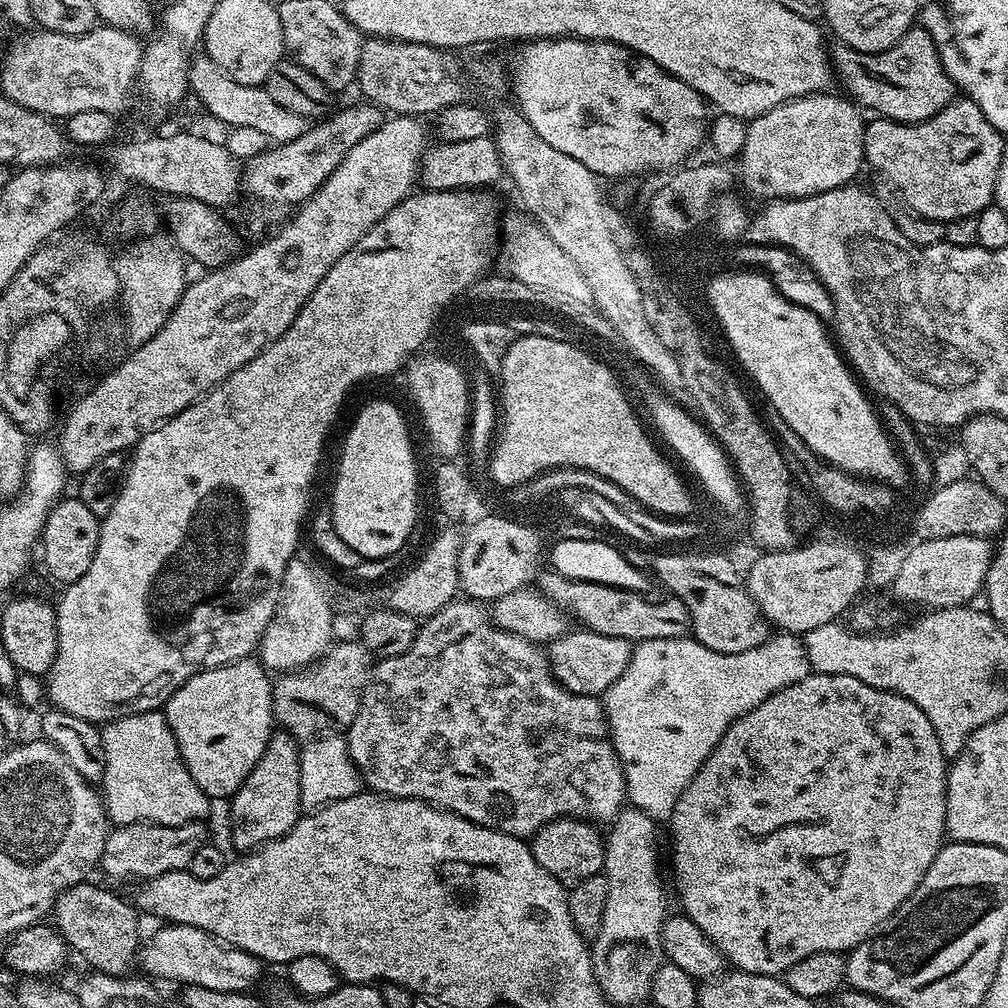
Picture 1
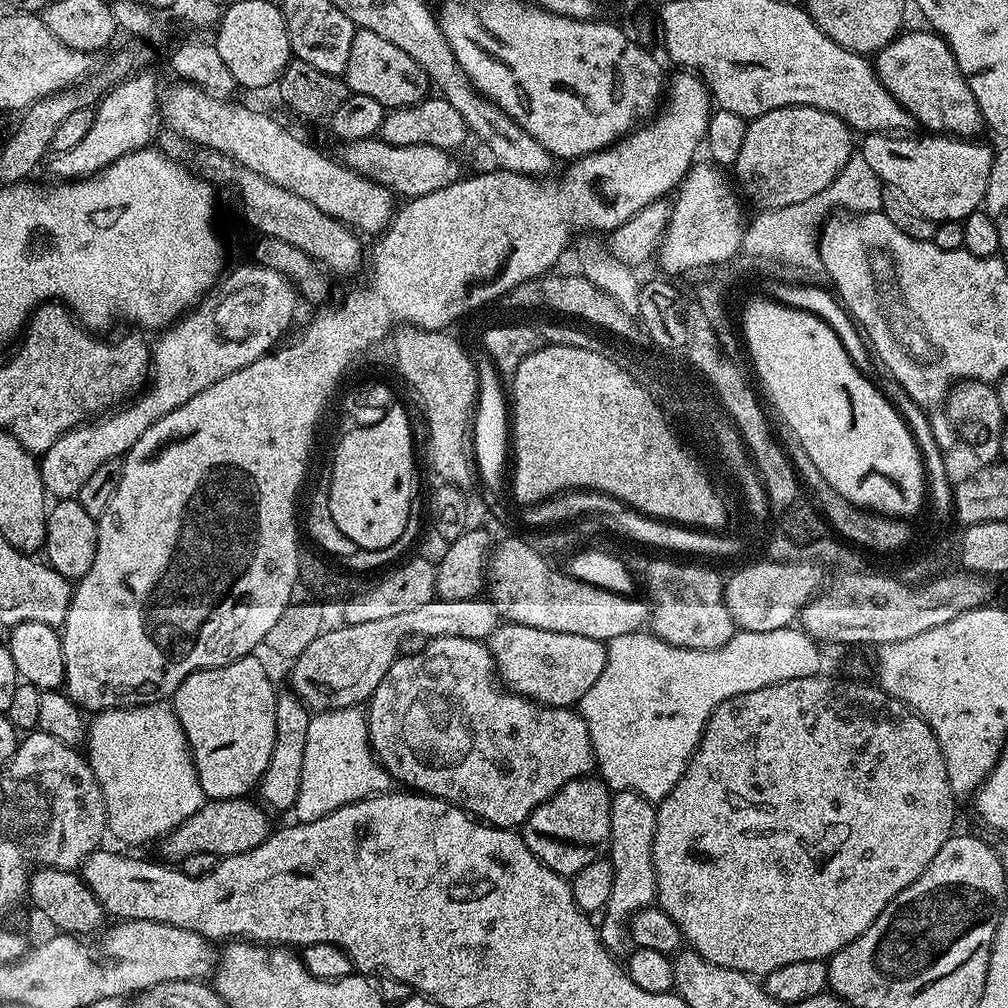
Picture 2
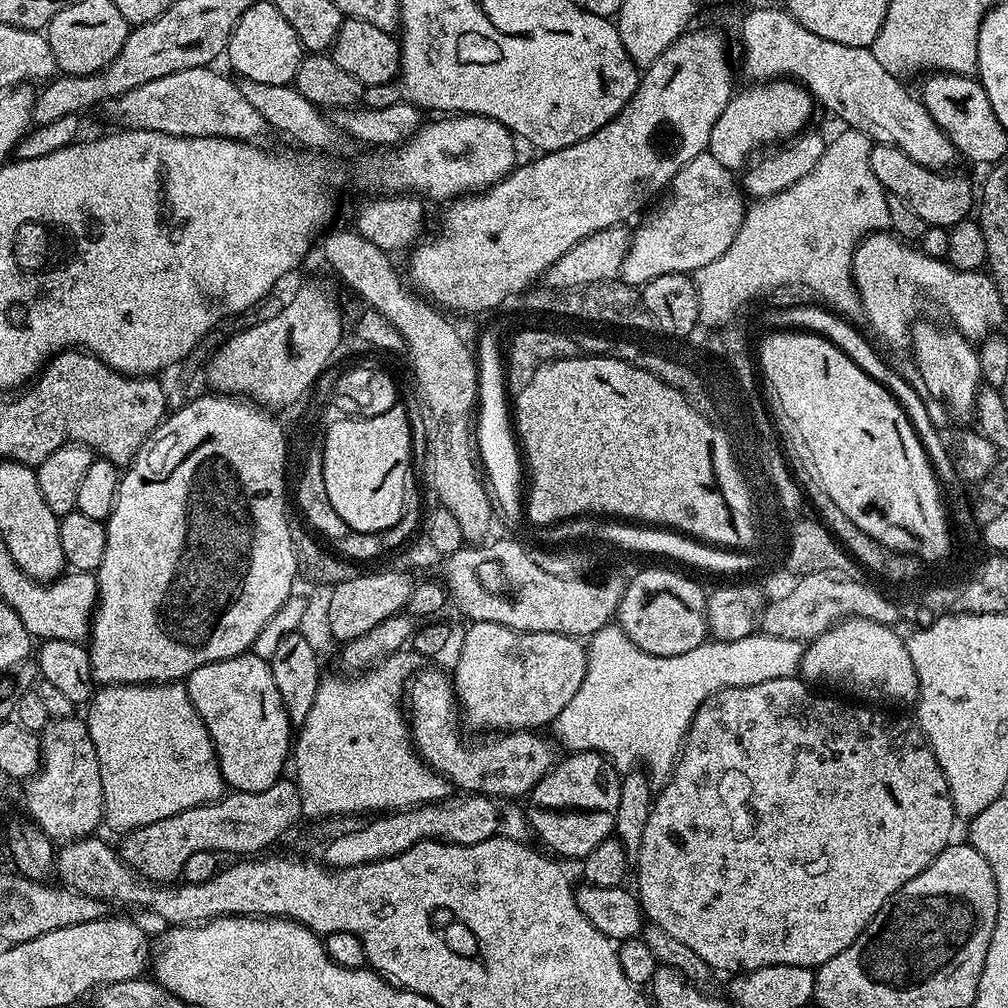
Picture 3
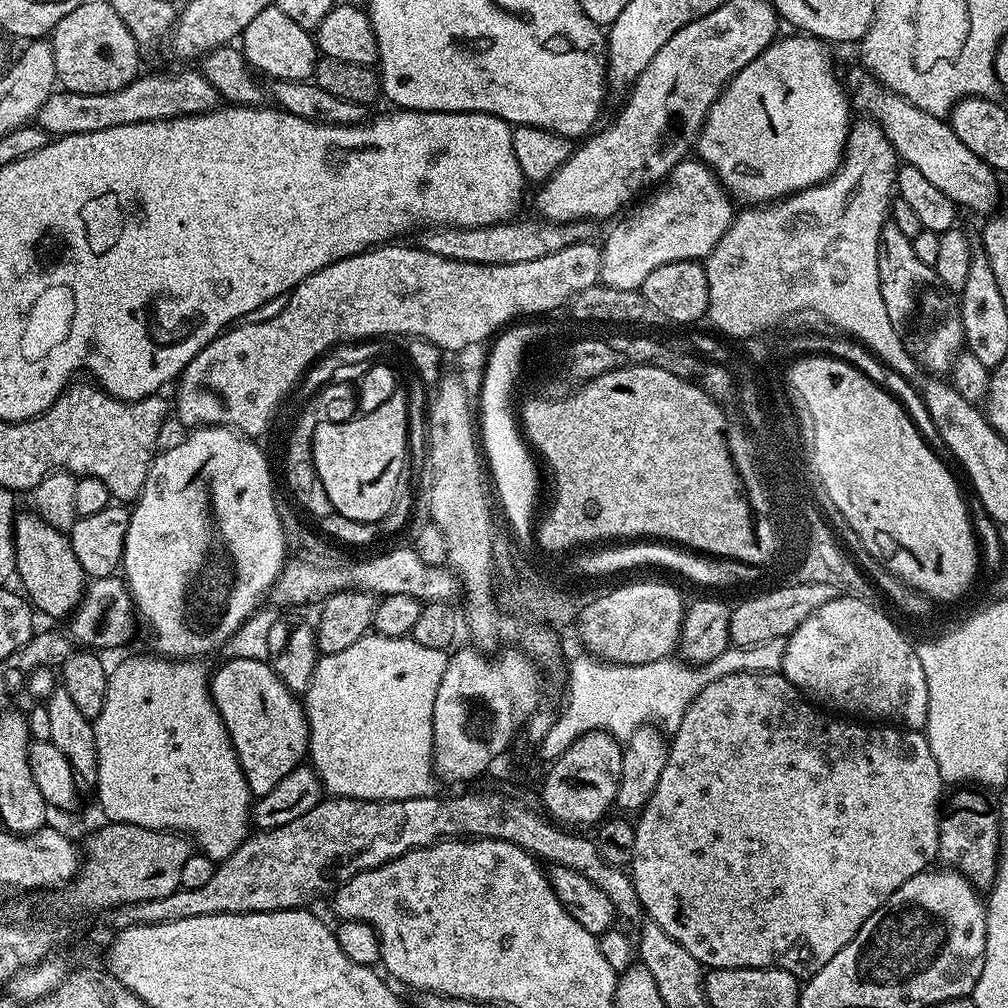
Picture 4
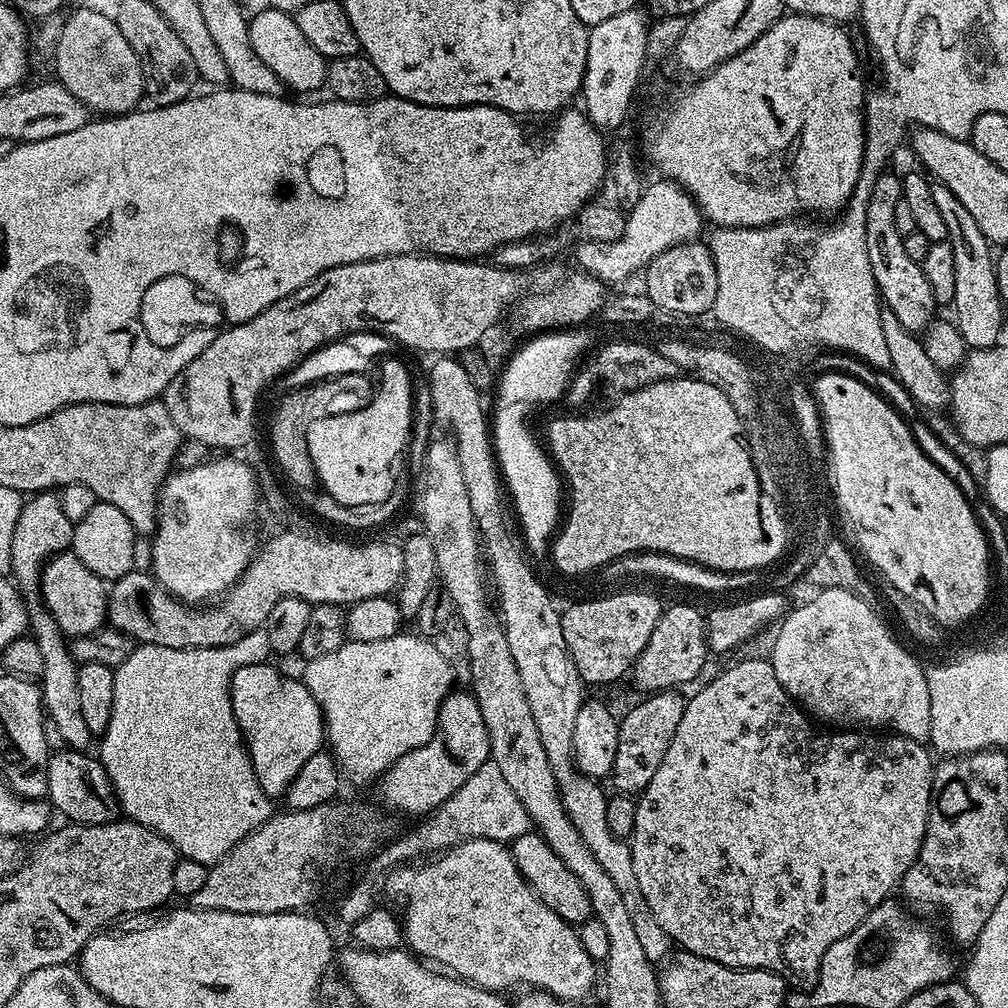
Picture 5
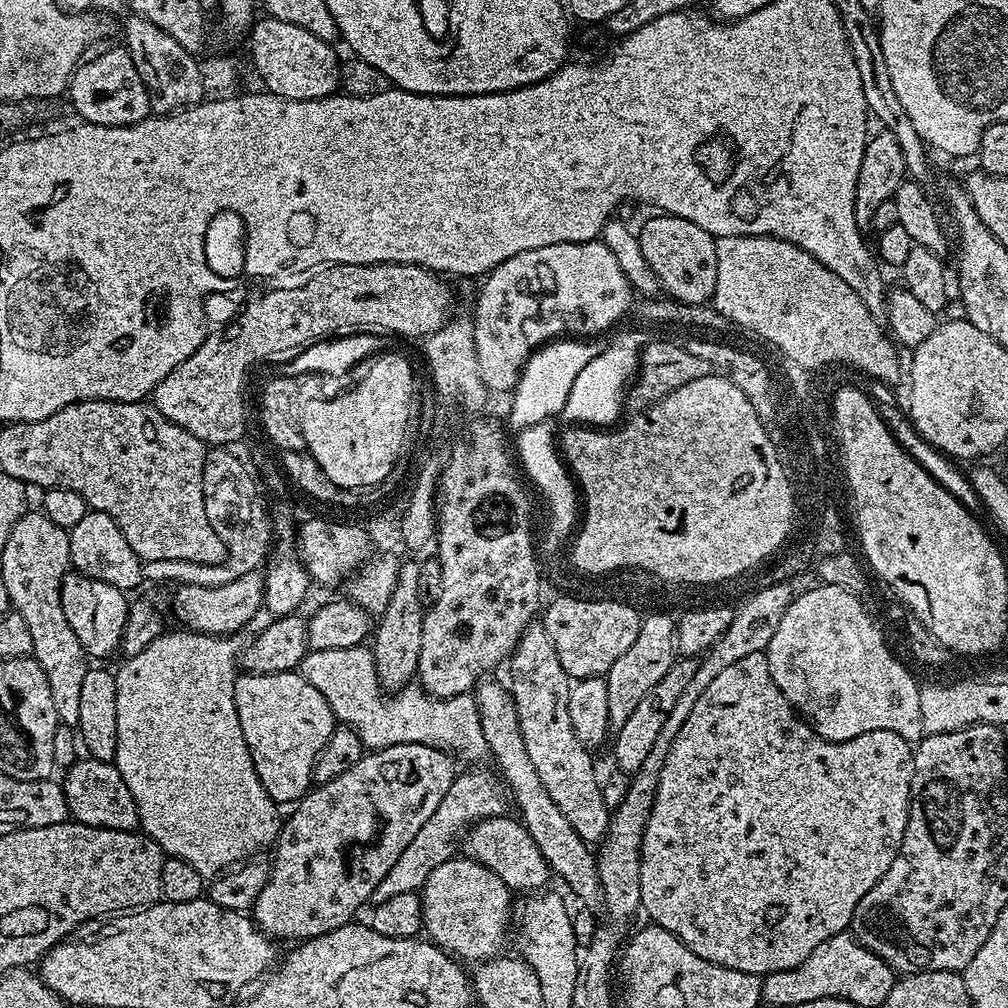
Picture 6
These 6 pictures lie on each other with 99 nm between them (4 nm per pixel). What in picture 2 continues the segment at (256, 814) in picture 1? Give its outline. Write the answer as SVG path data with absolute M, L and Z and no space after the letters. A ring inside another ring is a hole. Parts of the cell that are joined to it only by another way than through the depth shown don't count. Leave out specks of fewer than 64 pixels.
M280 690L276 694L274 708L276 733L274 734L274 750L270 754L268 768L258 785L259 799L269 809L284 812L295 809L298 792L302 786L302 760L306 758L306 730L310 730L312 716L310 709L295 692Z

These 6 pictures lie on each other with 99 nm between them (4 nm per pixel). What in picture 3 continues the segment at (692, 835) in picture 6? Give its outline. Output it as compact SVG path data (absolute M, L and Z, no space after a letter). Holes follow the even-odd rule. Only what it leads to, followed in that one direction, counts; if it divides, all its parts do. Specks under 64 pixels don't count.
M796 676L774 678L770 682L758 682L745 688L724 688L720 692L715 692L706 702L702 702L702 706L694 714L692 724L684 736L684 747L681 748L680 756L672 768L672 775L663 781L661 788L664 789L661 792L659 789L655 793L652 812L646 818L646 834L642 834L642 842L638 849L640 857L637 860L635 857L634 860L634 880L636 876L637 888L635 891L638 893L645 917L655 927L666 930L666 934L670 934L670 938L674 938L682 946L690 946L690 950L694 950L694 954L698 954L698 958L702 958L702 962L707 964L709 969L716 971L717 968L720 972L728 972L727 974L743 974L779 964L806 966L813 970L819 968L820 965L830 962L830 958L834 958L834 954L842 954L842 950L846 950L846 946L850 946L850 942L854 942L854 938L858 938L858 934L862 934L862 930L870 922L870 918L874 918L874 914L878 914L880 907L891 900L897 890L906 886L906 882L910 882L910 878L922 874L922 870L926 870L926 866L930 866L934 862L934 858L938 858L940 851L947 848L953 839L952 820L957 819L957 814L952 808L950 790L946 786L946 778L934 758L932 747L924 739L924 733L920 731L919 727L911 719L908 721L903 720L900 716L887 716L884 712L876 712L884 710L873 710L871 707L861 706L856 702L845 702L843 699L835 700L832 696L819 696L816 692L819 691L813 690L803 679Z

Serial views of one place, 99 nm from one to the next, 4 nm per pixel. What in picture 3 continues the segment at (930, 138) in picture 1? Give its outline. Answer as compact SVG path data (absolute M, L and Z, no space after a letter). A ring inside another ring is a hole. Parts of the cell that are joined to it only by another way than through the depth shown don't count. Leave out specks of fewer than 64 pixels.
M876 144L870 154L870 166L878 182L884 187L889 196L902 198L906 206L911 206L916 213L927 222L937 224L943 228L951 228L953 224L969 219L974 208L974 192L972 196L972 184L964 176L951 176L948 170L937 170L918 166L902 150L898 150L889 144Z

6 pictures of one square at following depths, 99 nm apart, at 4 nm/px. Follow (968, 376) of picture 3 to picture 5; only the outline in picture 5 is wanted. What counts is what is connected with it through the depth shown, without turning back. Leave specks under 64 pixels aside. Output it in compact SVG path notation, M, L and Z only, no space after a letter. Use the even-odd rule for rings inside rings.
M881 174L877 178L866 202L866 258L870 258L870 270L874 274L876 291L883 307L894 310L898 322L902 322L908 332L920 334L933 323L932 311L937 311L938 305L930 290L930 282L926 282L926 274L920 268L920 261L906 254L904 237L894 222L896 207L902 202L904 186L897 177L895 180L888 175Z

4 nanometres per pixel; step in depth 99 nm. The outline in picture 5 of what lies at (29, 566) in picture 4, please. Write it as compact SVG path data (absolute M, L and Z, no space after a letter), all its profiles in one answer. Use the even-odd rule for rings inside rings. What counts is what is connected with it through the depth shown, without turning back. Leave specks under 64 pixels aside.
M70 550L53 556L40 571L40 599L68 638L89 636L91 632L98 632L105 627L109 591L106 581L86 570L86 566L82 566L82 562L78 562Z

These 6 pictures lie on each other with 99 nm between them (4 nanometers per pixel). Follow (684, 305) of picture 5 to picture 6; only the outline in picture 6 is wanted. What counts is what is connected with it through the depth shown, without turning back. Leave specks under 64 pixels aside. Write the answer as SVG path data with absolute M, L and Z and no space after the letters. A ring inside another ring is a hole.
M652 215L656 216L650 217L638 228L638 235L642 254L646 257L646 262L650 262L650 270L654 270L661 289L671 299L682 303L709 303L718 286L717 237L681 216Z

